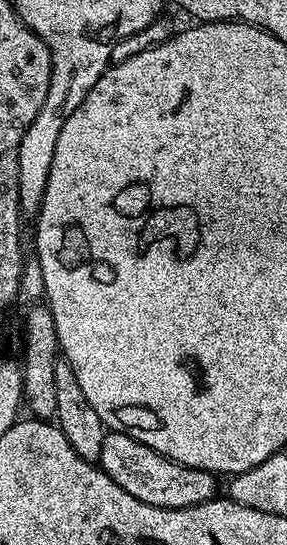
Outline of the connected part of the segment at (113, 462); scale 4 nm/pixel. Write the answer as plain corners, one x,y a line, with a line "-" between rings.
107,430
98,463
108,473
108,477
112,477
116,485
120,485
120,489
132,493
132,497
148,505
191,507
206,503
219,494
220,479
214,472
180,465
119,431

